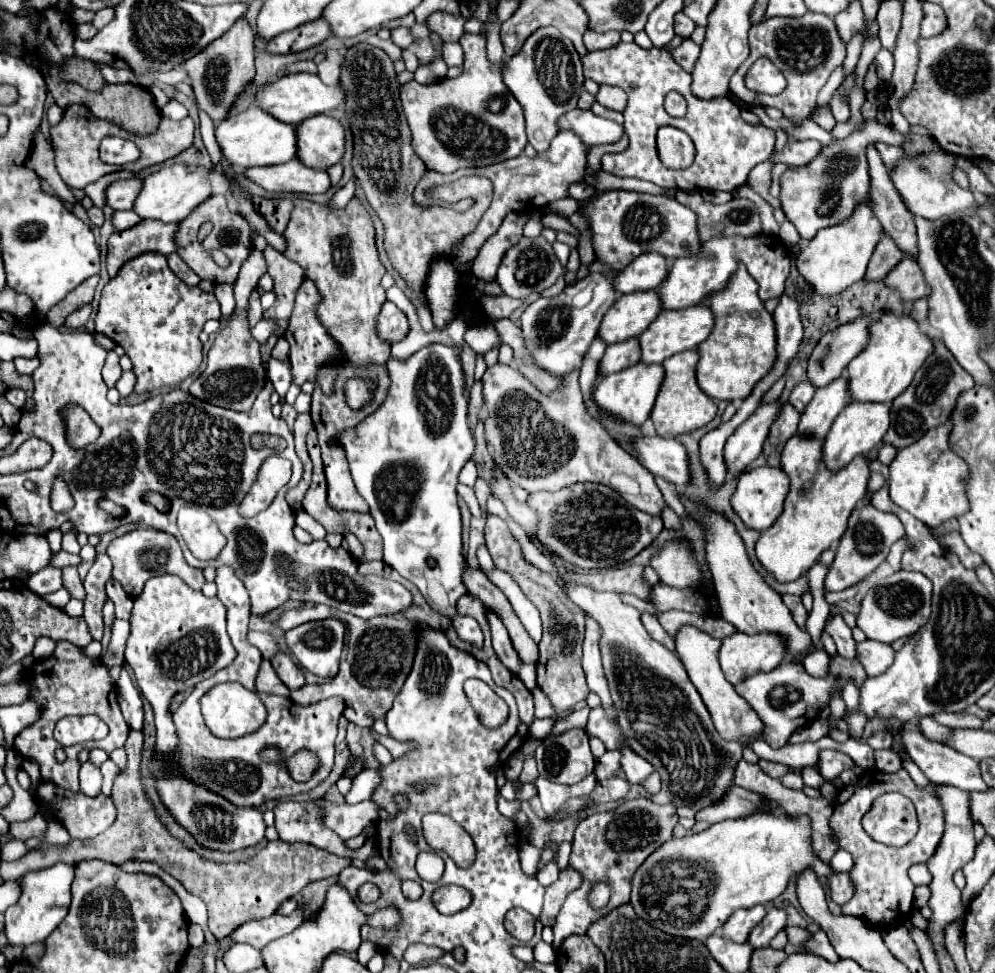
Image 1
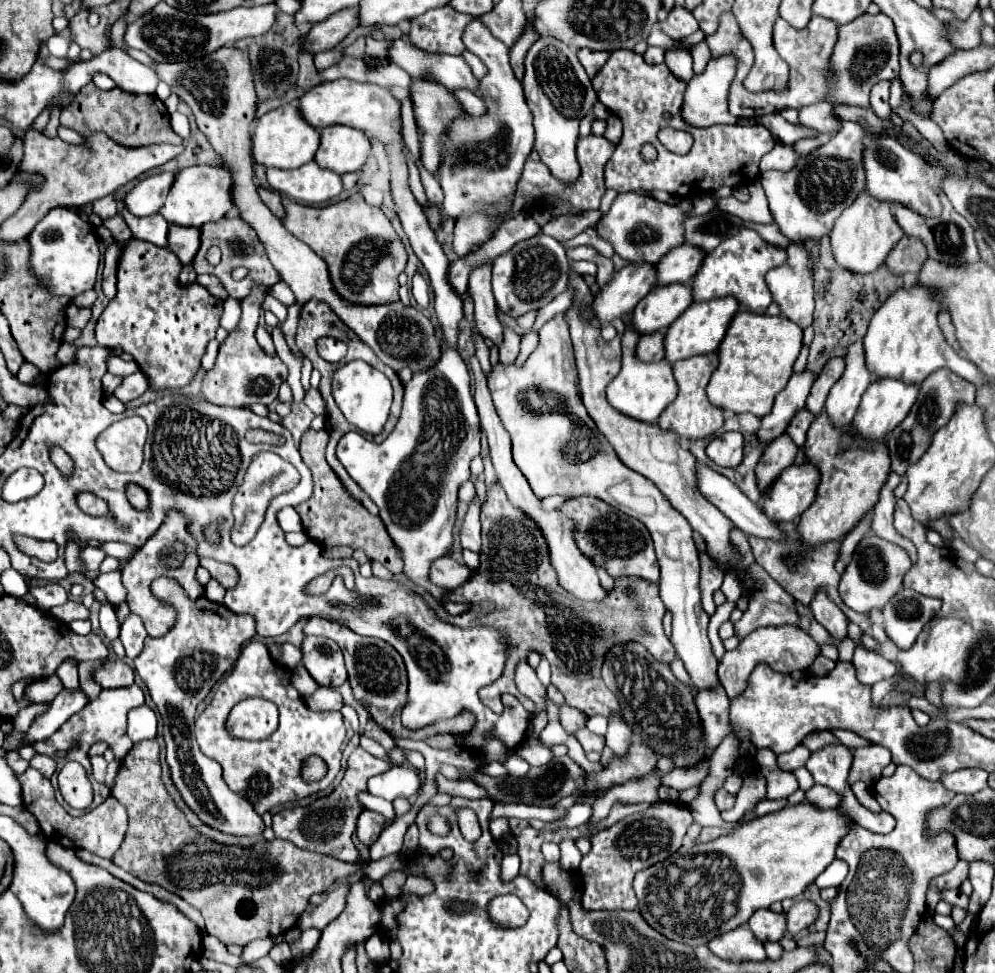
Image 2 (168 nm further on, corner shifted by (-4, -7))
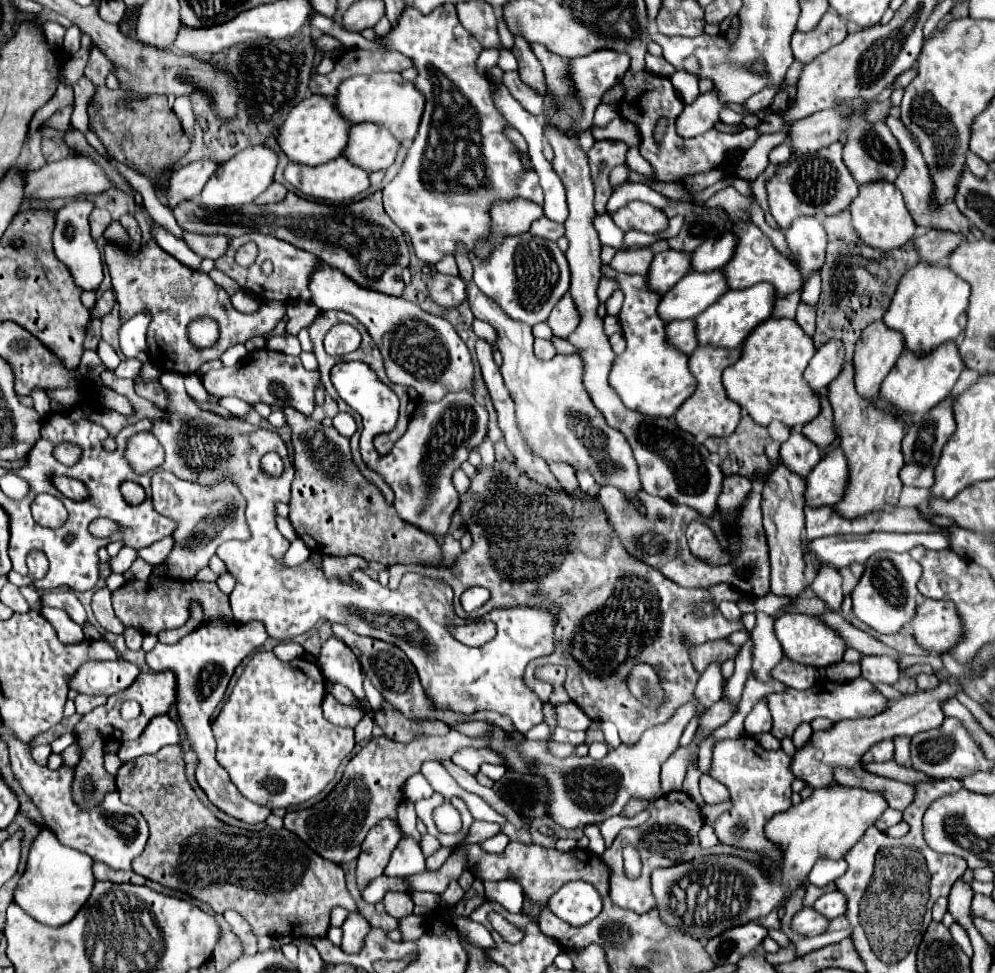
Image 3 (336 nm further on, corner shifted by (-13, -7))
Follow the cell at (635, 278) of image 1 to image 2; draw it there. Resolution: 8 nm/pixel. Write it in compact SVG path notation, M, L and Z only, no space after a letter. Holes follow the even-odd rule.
M687 243L675 247L657 263L657 285L689 283L701 269L701 259L705 259L705 255L705 251L697 251L697 247L689 247Z

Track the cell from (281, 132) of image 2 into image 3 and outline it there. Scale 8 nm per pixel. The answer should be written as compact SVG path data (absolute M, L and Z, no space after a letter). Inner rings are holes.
M312 95L304 101L300 101L292 111L288 113L286 121L278 127L276 143L280 151L292 161L300 165L322 165L342 153L342 147L346 147L350 125L338 115L334 101L324 99L320 95Z

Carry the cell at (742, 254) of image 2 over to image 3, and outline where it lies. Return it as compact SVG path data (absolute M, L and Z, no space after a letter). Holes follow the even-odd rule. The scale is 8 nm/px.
M736 221L736 223L732 223L732 233L736 235L738 245L736 245L734 257L722 269L726 283L728 283L728 289L746 289L756 283L770 283L770 285L774 285L776 297L786 297L802 287L802 279L798 275L798 269L792 265L792 261L784 253L780 253L772 245L772 241L760 231L760 227L756 223Z

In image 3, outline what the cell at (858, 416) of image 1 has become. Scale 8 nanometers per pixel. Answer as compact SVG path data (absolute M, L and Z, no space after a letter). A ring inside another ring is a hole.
M956 343L940 347L938 351L934 351L934 355L928 355L928 359L914 359L914 355L906 355L904 351L896 361L894 369L890 371L890 375L886 375L880 395L902 413L924 413L950 395L962 367L964 363L958 355Z

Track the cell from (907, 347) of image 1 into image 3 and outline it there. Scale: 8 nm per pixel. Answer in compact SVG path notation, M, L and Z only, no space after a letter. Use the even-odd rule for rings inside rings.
M920 261L914 269L906 271L898 283L892 305L884 315L884 323L904 337L906 351L914 355L928 355L936 347L958 339L958 317L968 307L968 295L970 285L954 275L948 267L934 267Z

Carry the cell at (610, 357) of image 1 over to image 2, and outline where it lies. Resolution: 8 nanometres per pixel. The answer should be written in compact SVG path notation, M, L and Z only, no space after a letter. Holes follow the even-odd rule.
M653 331L653 335L641 335L637 343L637 357L643 361L661 361L665 357L663 337L665 333L661 331Z

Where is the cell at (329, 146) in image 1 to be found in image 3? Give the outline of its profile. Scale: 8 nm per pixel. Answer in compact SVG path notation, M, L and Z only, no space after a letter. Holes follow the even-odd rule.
M358 123L350 127L348 145L342 155L356 167L372 173L392 165L398 151L396 139L376 123Z

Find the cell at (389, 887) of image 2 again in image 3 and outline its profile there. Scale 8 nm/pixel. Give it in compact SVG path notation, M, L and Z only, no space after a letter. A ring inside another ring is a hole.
M388 891L384 895L384 905L386 905L386 911L396 919L412 915L414 911L412 895L408 891Z

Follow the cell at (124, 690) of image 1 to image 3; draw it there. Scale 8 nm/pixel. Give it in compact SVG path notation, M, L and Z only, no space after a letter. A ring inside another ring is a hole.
M156 715L138 739L122 743L118 757L120 757L122 763L128 763L128 761L132 761L140 755L156 753L164 745L174 745L174 743L178 743L176 723L168 715Z

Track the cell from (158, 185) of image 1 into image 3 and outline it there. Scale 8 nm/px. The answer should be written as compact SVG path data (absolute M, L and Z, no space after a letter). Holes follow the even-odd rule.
M250 147L238 155L234 155L232 159L228 159L226 163L218 165L216 173L210 177L210 181L206 183L206 187L202 189L202 201L200 201L200 209L204 211L214 211L214 209L226 209L226 207L242 207L252 203L262 191L266 191L266 187L272 183L274 177L274 169L276 169L276 155L262 147Z

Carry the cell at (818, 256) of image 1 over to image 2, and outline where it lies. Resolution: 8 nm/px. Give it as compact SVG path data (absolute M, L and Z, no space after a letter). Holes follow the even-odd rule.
M863 191L837 219L831 231L831 247L839 265L855 273L871 273L887 259L887 255L903 235L905 233L891 215L891 203L879 201Z

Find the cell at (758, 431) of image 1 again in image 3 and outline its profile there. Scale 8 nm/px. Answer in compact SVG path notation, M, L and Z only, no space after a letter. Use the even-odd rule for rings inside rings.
M830 341L816 351L816 355L812 357L812 361L804 371L804 379L808 381L812 391L820 393L834 381L834 375L840 375L842 365L844 365L844 347L838 341Z

